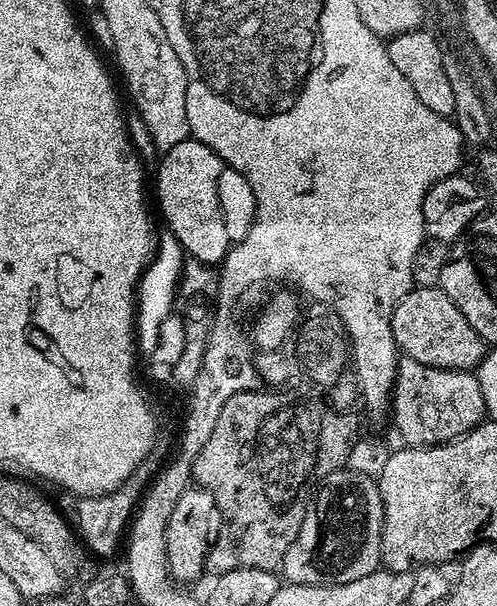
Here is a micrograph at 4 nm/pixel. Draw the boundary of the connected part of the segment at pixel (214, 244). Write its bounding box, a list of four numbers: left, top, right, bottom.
[158,137,232,265]

